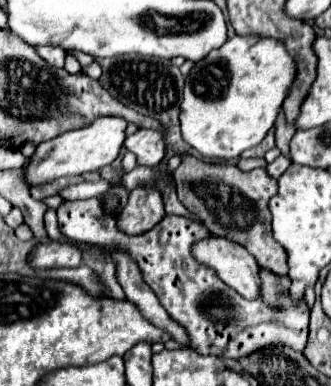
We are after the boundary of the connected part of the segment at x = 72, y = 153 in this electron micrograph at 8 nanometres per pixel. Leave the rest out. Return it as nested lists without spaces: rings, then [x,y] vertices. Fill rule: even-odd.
[[[104,116],[104,118],[96,118],[96,122],[92,122],[86,128],[70,130],[70,132],[60,134],[60,138],[52,138],[48,142],[38,144],[36,152],[24,164],[26,184],[32,188],[38,184],[48,184],[62,176],[80,176],[84,172],[92,172],[92,170],[112,164],[120,152],[124,138],[126,138],[124,130],[126,130],[124,118]]]

